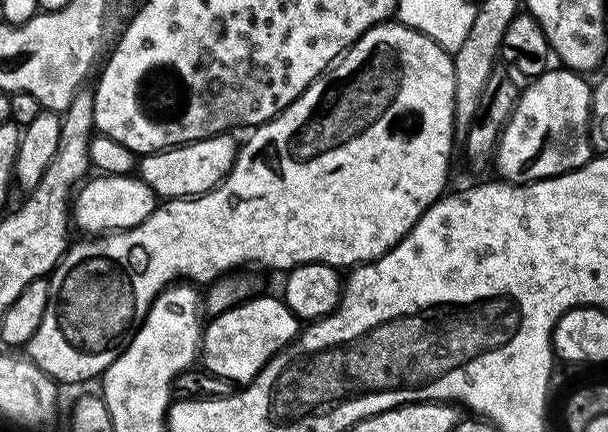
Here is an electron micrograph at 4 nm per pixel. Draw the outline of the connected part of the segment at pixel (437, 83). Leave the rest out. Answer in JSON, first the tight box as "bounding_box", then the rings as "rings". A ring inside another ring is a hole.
{"bounding_box":[27,20,455,384],"rings":[[[389,20],[384,24],[378,24],[370,28],[358,42],[354,42],[332,66],[329,67],[325,73],[320,74],[314,82],[307,87],[303,93],[301,93],[298,98],[294,100],[293,103],[289,105],[283,112],[279,112],[272,118],[270,122],[264,122],[263,125],[256,127],[252,131],[253,134],[250,136],[246,142],[242,141],[240,143],[239,149],[237,151],[237,159],[233,162],[233,167],[228,176],[225,177],[225,181],[220,182],[214,190],[207,191],[206,194],[198,194],[196,198],[174,198],[172,200],[166,201],[164,204],[158,205],[157,209],[153,214],[147,216],[142,223],[135,227],[131,227],[130,230],[114,230],[110,233],[106,233],[100,236],[85,236],[81,239],[82,242],[74,241],[72,245],[68,247],[65,251],[65,255],[61,257],[60,262],[58,262],[53,273],[48,275],[47,281],[49,284],[49,303],[47,304],[47,312],[43,312],[43,320],[39,320],[39,328],[35,328],[35,336],[31,336],[31,340],[27,344],[27,357],[35,363],[35,365],[45,371],[54,382],[58,384],[64,384],[64,382],[85,382],[88,378],[96,379],[100,376],[105,369],[108,368],[110,364],[116,358],[120,357],[122,353],[127,348],[127,344],[132,338],[137,335],[137,329],[140,328],[141,322],[148,314],[148,310],[151,308],[151,304],[156,300],[156,298],[162,294],[163,291],[169,289],[170,286],[174,285],[178,280],[188,280],[193,284],[200,284],[199,282],[205,282],[204,284],[212,284],[220,278],[226,277],[230,272],[240,271],[242,268],[240,266],[266,266],[269,270],[281,270],[280,272],[288,272],[294,270],[296,266],[302,266],[303,264],[311,264],[312,262],[321,262],[324,265],[332,266],[334,268],[356,268],[367,262],[376,262],[377,259],[381,258],[387,251],[393,249],[393,246],[403,238],[405,233],[409,231],[412,226],[417,223],[419,216],[423,216],[425,209],[432,204],[432,202],[437,201],[438,198],[442,197],[446,193],[445,181],[449,178],[449,153],[453,150],[453,142],[455,142],[455,135],[453,129],[453,105],[455,104],[455,76],[453,75],[453,59],[451,57],[450,51],[442,50],[441,46],[435,44],[433,40],[427,37],[426,34],[420,34],[417,30],[412,30],[410,26],[403,26],[398,24],[396,21]],[[381,74],[385,77],[385,91],[382,92],[381,98],[377,98],[376,90],[381,86]],[[357,94],[365,94],[365,102],[361,102],[361,98]]]}

